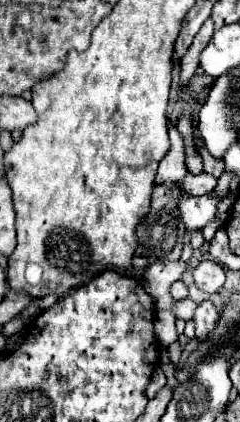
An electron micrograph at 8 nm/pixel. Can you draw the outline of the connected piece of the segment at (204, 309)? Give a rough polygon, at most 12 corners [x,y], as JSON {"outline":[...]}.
{"outline":[[210,300],[198,304],[192,320],[196,338],[206,338],[218,320]]}

